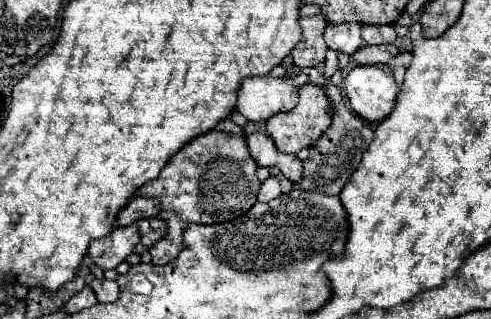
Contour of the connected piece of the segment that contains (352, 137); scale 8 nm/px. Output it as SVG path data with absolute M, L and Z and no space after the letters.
M324 85L324 91L326 91L326 97L330 99L332 123L324 131L324 135L310 147L310 155L302 163L302 167L304 167L302 177L292 183L292 189L324 193L324 195L338 195L342 191L344 183L348 181L348 177L356 171L356 167L362 159L362 153L368 149L368 143L374 139L374 131L360 115L350 111L348 101L338 87Z

